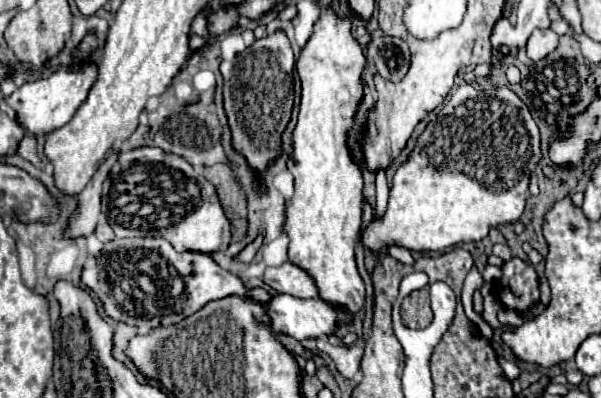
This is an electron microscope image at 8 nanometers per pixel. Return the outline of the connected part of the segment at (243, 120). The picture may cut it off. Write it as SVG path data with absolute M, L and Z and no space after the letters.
M274 32L266 38L260 38L252 44L250 50L244 50L242 54L238 54L232 62L220 66L222 76L224 76L224 108L226 108L226 116L228 116L228 124L232 130L232 142L236 150L242 150L242 154L246 156L246 160L250 162L252 170L264 170L268 166L270 160L276 160L280 150L280 134L284 132L290 114L292 114L292 104L294 104L294 78L292 78L292 70L294 70L294 52L292 46L286 38L284 32Z

